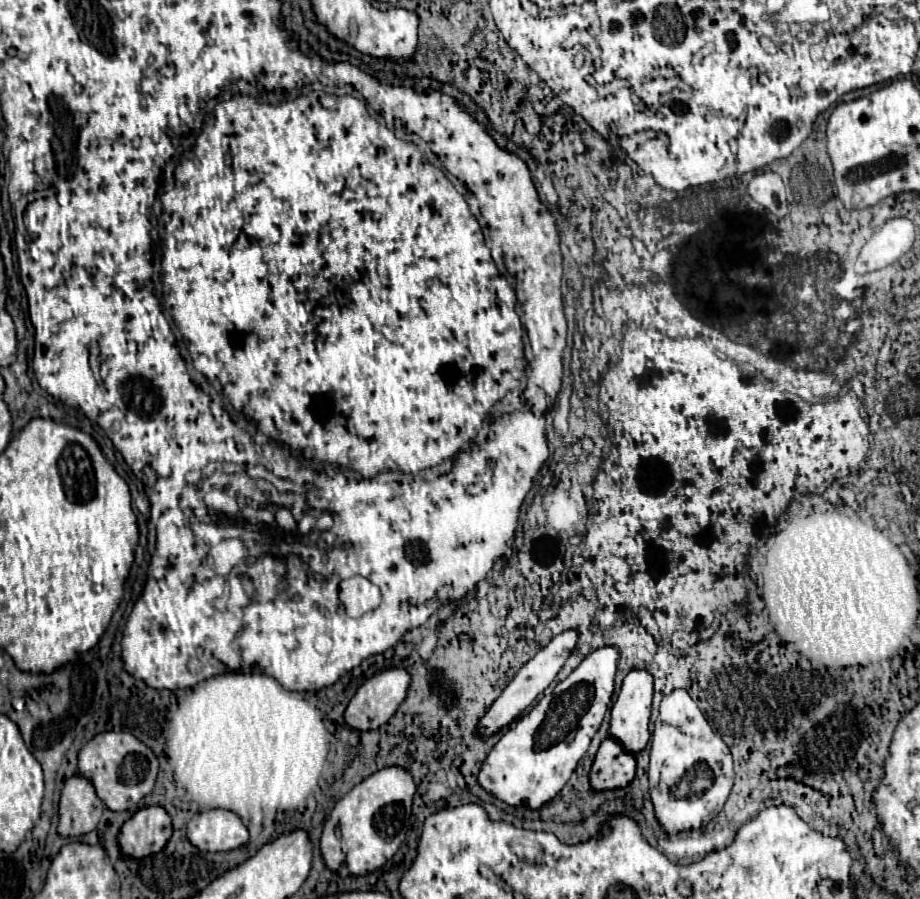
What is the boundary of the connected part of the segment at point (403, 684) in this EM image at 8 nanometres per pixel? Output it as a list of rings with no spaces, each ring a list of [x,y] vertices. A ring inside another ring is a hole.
[[[392,668],[392,670],[384,670],[384,672],[376,674],[376,676],[372,676],[370,680],[366,680],[358,688],[354,698],[350,700],[350,704],[348,704],[346,712],[344,712],[344,722],[352,730],[360,730],[360,732],[380,728],[382,724],[386,724],[394,716],[396,708],[406,698],[408,684],[410,684],[410,674],[404,668]]]

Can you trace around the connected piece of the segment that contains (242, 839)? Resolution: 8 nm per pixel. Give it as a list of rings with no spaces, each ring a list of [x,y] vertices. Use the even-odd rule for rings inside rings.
[[[206,810],[196,814],[186,826],[188,842],[198,850],[226,852],[248,842],[248,830],[230,810]]]

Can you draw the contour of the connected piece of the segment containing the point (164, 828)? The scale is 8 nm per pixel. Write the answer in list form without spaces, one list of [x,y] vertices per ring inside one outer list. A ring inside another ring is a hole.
[[[160,806],[138,810],[126,820],[116,836],[124,858],[146,858],[158,854],[172,836],[172,820]]]

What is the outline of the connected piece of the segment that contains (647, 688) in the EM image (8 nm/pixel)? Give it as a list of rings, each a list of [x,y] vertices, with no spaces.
[[[632,670],[620,688],[620,694],[612,706],[612,718],[608,734],[618,740],[628,754],[638,754],[648,744],[648,720],[652,706],[652,676],[646,670]]]

